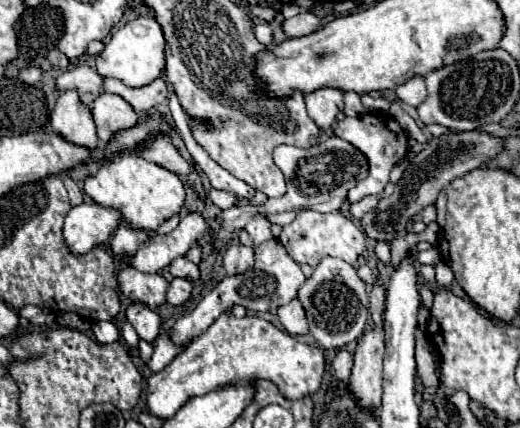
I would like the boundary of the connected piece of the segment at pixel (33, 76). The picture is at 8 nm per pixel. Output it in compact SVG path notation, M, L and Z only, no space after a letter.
M27 67L27 69L21 71L21 79L23 79L25 83L29 83L29 85L39 83L41 77L43 77L43 69L41 69L41 67Z

